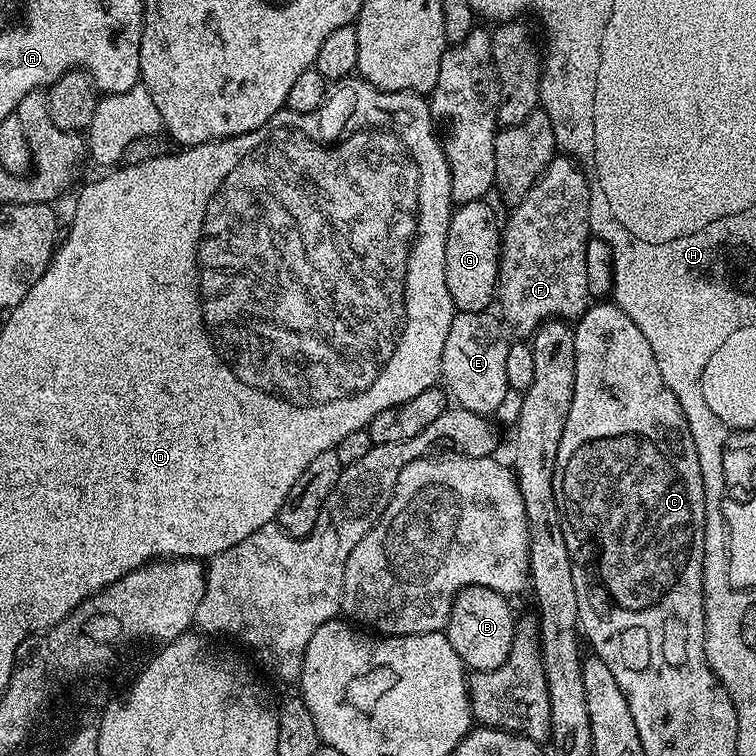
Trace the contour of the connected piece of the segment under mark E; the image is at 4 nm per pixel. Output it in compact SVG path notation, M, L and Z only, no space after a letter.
M495 311L457 312L450 322L450 334L446 334L446 346L442 349L440 380L447 395L459 407L479 416L491 417L510 396L506 382L506 354L510 343L504 337L505 325Z

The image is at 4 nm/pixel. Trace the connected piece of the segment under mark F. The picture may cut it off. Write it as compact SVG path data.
M558 154L546 166L540 180L530 194L511 209L512 217L502 228L500 246L500 279L498 281L498 312L503 323L517 332L517 337L528 338L548 320L575 322L590 303L586 286L586 246L590 239L590 198L592 188L584 172L573 157Z

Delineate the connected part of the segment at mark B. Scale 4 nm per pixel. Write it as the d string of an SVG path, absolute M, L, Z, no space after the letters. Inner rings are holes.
M473 584L469 588L463 588L454 598L448 615L446 635L450 646L458 650L458 658L462 658L465 669L489 672L498 670L498 666L506 662L518 627L518 621L512 617L512 608L508 604L511 604L509 597L486 586Z

